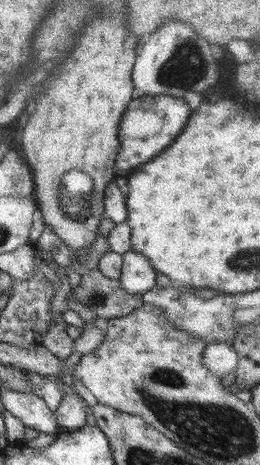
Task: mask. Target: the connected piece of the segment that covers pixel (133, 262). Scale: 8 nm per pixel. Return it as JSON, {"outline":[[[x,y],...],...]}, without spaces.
{"outline":[[[130,249],[123,254],[123,265],[119,279],[122,289],[143,295],[156,286],[156,270],[145,254]]]}

